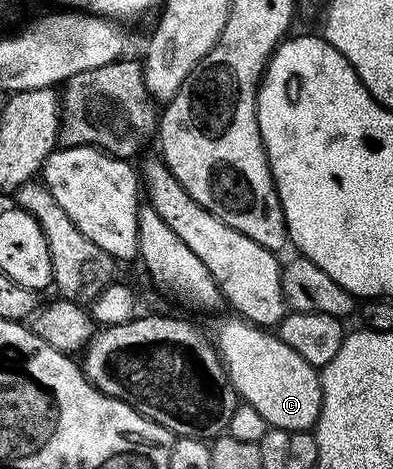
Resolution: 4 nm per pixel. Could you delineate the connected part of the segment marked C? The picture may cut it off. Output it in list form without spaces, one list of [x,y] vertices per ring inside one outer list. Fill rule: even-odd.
[[[264,332],[260,338],[260,354],[232,354],[226,369],[239,397],[252,405],[269,427],[289,432],[311,431],[315,427],[324,396],[317,367],[311,366],[294,348],[279,337]]]

